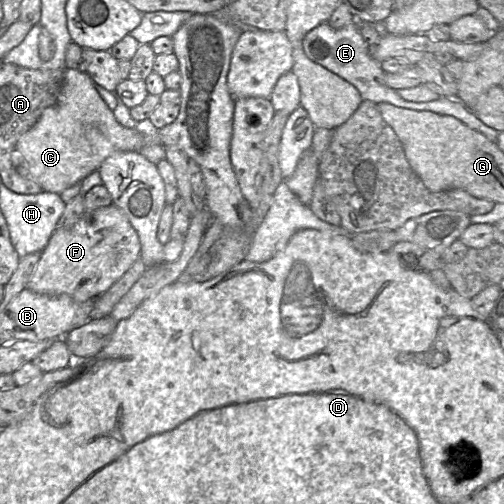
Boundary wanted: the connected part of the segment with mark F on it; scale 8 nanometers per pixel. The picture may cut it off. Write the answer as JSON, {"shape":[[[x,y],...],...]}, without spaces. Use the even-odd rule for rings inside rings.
{"shape":[[[111,204],[83,214],[70,227],[57,227],[41,252],[26,288],[46,295],[68,294],[78,302],[94,301],[140,259],[138,234],[125,213]]]}

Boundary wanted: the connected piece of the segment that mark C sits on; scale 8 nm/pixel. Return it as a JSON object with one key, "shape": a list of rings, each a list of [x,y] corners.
{"shape":[[[67,68],[57,101],[46,108],[35,124],[22,134],[16,144],[28,163],[28,179],[44,191],[61,194],[81,182],[102,162],[118,151],[140,151],[145,145],[143,135],[135,128],[122,126],[85,72]]]}

